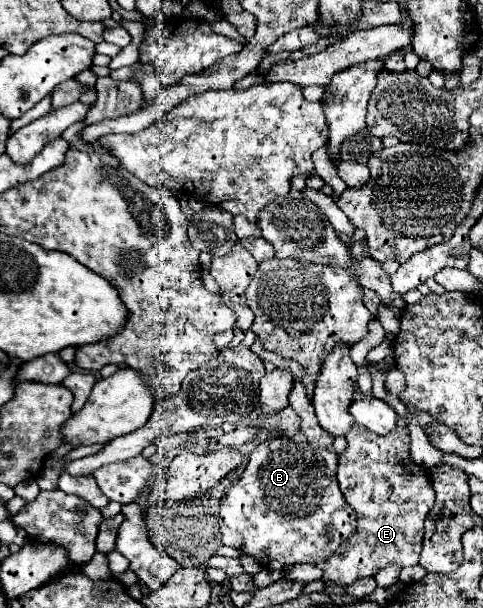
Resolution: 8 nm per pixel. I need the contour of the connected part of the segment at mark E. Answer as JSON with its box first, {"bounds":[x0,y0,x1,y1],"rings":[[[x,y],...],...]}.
{"bounds":[315,424,435,586],"rings":[[[355,424],[345,434],[345,438],[347,438],[347,448],[339,456],[337,480],[347,504],[357,514],[357,530],[345,542],[341,542],[341,548],[337,548],[337,552],[329,560],[321,560],[315,564],[323,572],[321,582],[337,586],[351,586],[361,578],[371,578],[389,564],[397,564],[401,568],[419,564],[419,552],[423,546],[423,520],[435,504],[435,492],[431,486],[431,478],[427,476],[429,474],[427,468],[415,464],[409,456],[411,440],[409,440],[409,430],[405,426],[393,428],[387,436],[379,436]]]}

